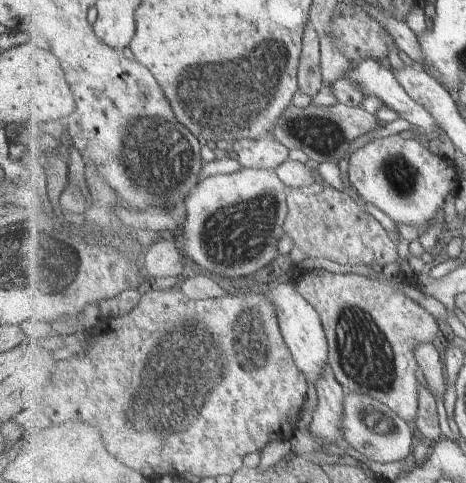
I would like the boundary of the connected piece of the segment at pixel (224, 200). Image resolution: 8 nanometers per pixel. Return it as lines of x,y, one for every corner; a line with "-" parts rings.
243,167
233,173
201,178
196,189
186,198
187,218
180,224
184,230
184,252
204,268
205,273
221,276
252,276
278,254
278,242
285,236
289,213
287,196
290,188
279,177
277,169

